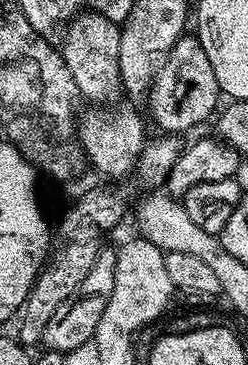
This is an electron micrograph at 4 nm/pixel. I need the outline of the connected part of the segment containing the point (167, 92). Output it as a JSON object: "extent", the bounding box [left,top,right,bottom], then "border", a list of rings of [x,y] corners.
{"extent":[147,35,219,135],"border":[[[182,35],[169,52],[165,64],[157,70],[157,77],[147,94],[149,113],[153,116],[154,123],[161,128],[158,130],[166,134],[182,135],[188,129],[203,124],[209,116],[214,116],[218,108],[217,97],[219,98],[217,80],[211,59],[207,59],[207,51],[203,51],[196,35]]]}

